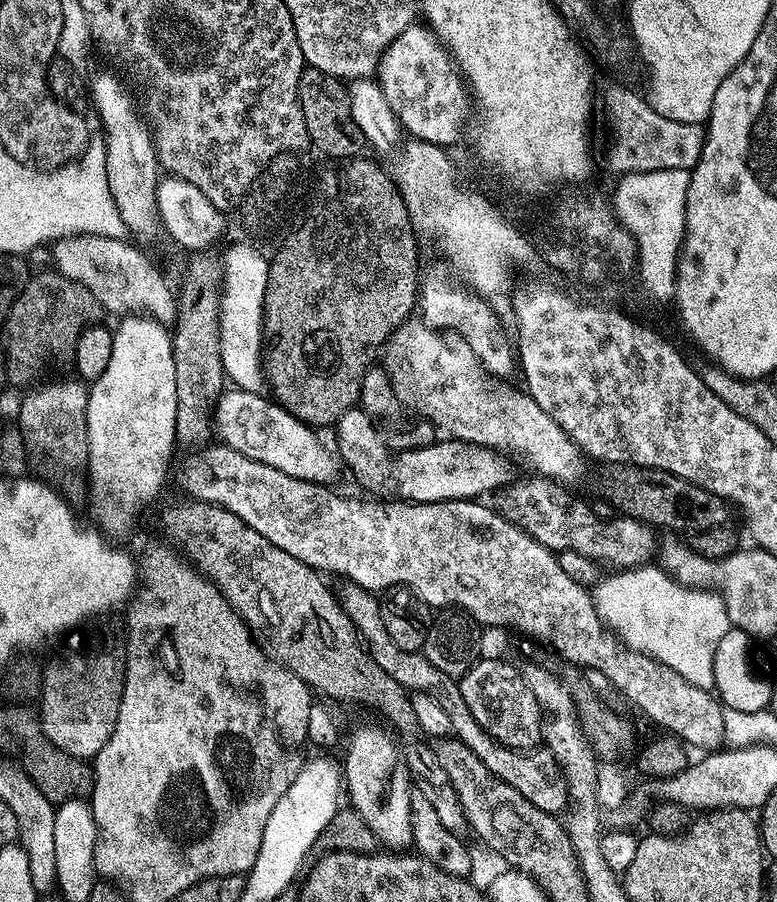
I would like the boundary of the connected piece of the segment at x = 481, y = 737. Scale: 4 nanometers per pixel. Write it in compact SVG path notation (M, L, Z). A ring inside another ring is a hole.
M349 583L347 587L344 596L342 595L344 612L362 637L372 660L378 662L378 666L382 666L382 670L386 670L386 674L390 674L390 678L394 678L394 682L407 688L409 693L435 697L438 706L442 706L442 710L446 710L446 714L450 714L452 736L459 743L465 744L482 761L482 766L486 766L486 770L490 770L490 774L502 778L502 782L506 782L506 786L514 786L514 790L518 790L518 794L522 794L522 798L526 798L526 802L534 802L534 806L538 806L538 810L553 814L563 813L568 801L568 794L560 768L556 765L556 759L546 750L521 750L508 748L506 745L498 743L476 721L474 714L470 714L470 706L466 706L466 701L462 698L462 690L457 677L442 674L442 670L438 670L438 666L430 666L423 651L398 650L398 646L394 646L393 640L390 639L390 634L386 634L386 622L382 622L384 608L376 601L379 599L373 593L354 583Z

